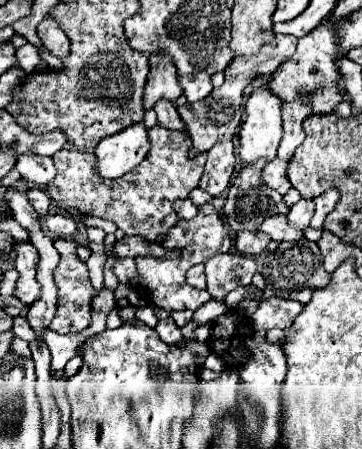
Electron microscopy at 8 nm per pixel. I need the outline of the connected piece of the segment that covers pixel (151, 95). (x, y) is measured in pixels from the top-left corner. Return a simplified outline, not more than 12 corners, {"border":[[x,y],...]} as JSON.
{"border":[[149,55],[145,109],[183,93],[169,55]]}

